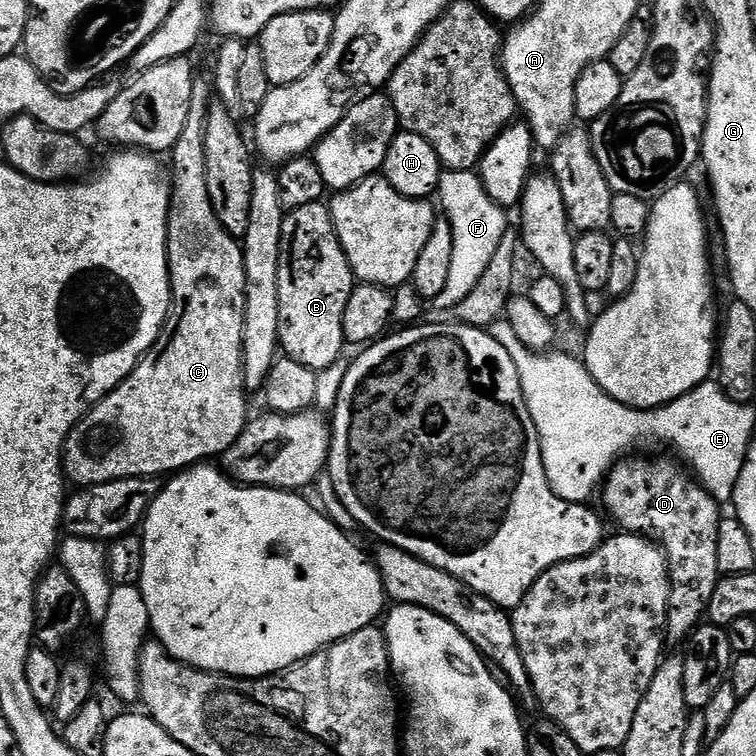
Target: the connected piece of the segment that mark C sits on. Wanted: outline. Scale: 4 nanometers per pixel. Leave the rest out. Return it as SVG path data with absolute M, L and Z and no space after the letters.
M200 78L192 81L192 101L190 102L190 114L186 118L186 126L182 126L182 134L178 134L178 142L172 148L170 159L170 191L172 197L168 203L168 275L172 277L172 304L168 308L168 320L164 323L164 329L156 339L155 346L137 362L136 369L131 372L124 381L112 392L103 396L97 404L88 409L88 413L74 427L72 433L64 439L64 451L62 453L62 467L64 475L69 481L72 480L76 486L91 486L94 484L105 484L115 480L126 478L138 478L147 476L149 478L163 477L163 472L176 474L181 470L187 470L201 462L208 462L211 456L223 457L230 446L244 432L248 425L250 413L248 413L249 393L244 386L244 291L246 290L246 274L244 273L244 249L241 241L231 236L218 222L214 214L214 206L210 206L210 190L206 190L206 150L204 149L204 127L210 107L210 84Z

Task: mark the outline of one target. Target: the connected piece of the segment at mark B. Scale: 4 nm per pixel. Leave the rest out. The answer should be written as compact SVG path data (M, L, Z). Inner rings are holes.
M327 203L298 206L282 222L278 258L278 334L283 355L320 373L346 352L342 314L354 287L352 267L332 225Z

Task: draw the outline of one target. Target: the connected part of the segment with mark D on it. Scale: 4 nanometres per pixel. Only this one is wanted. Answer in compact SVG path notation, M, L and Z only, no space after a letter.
M632 459L617 460L604 477L603 511L608 511L625 533L643 536L664 551L670 584L666 636L669 641L684 642L705 619L708 599L722 575L718 570L721 505L675 459Z

